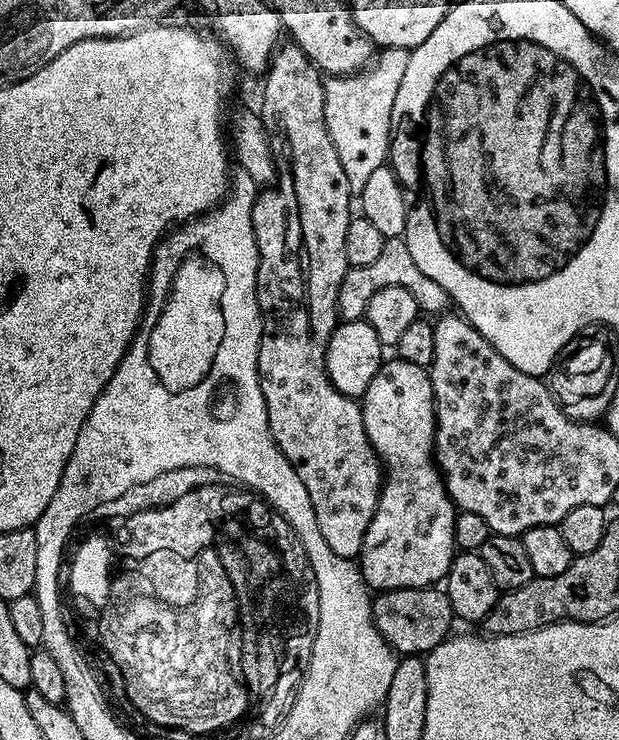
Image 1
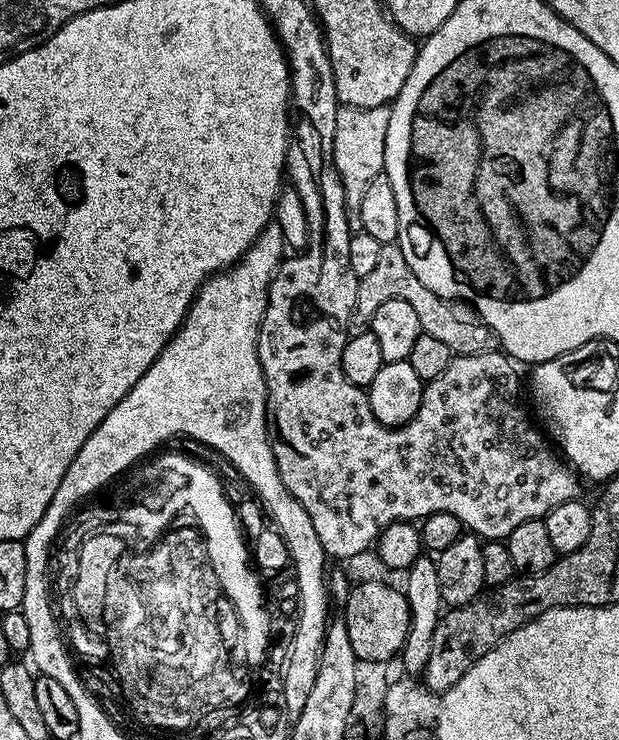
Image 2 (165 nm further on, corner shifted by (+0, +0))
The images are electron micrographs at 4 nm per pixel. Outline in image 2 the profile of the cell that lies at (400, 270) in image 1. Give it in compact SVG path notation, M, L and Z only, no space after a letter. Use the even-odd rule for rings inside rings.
M399 243L382 244L382 251L374 262L373 268L356 281L356 297L354 310L350 314L348 335L357 336L369 331L374 313L382 302L401 300L410 302L414 310L418 310L418 322L421 332L438 338L445 346L450 346L452 353L458 356L473 356L479 352L490 352L497 347L496 334L486 321L482 320L475 308L463 302L443 300L434 290L428 289L410 270L410 262L406 262L406 254L402 254Z

